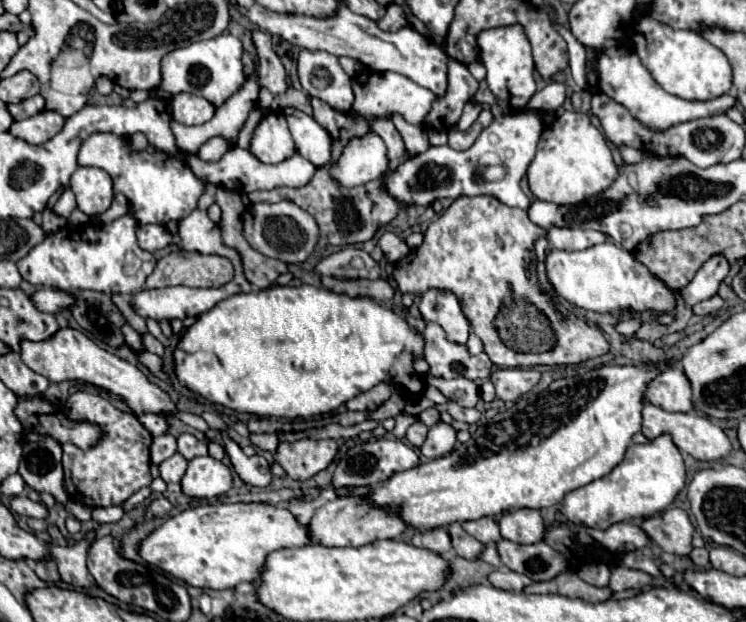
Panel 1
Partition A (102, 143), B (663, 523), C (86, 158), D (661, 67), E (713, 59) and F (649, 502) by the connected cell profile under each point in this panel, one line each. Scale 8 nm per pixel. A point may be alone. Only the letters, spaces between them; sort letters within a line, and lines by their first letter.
A C
B
D E
F

